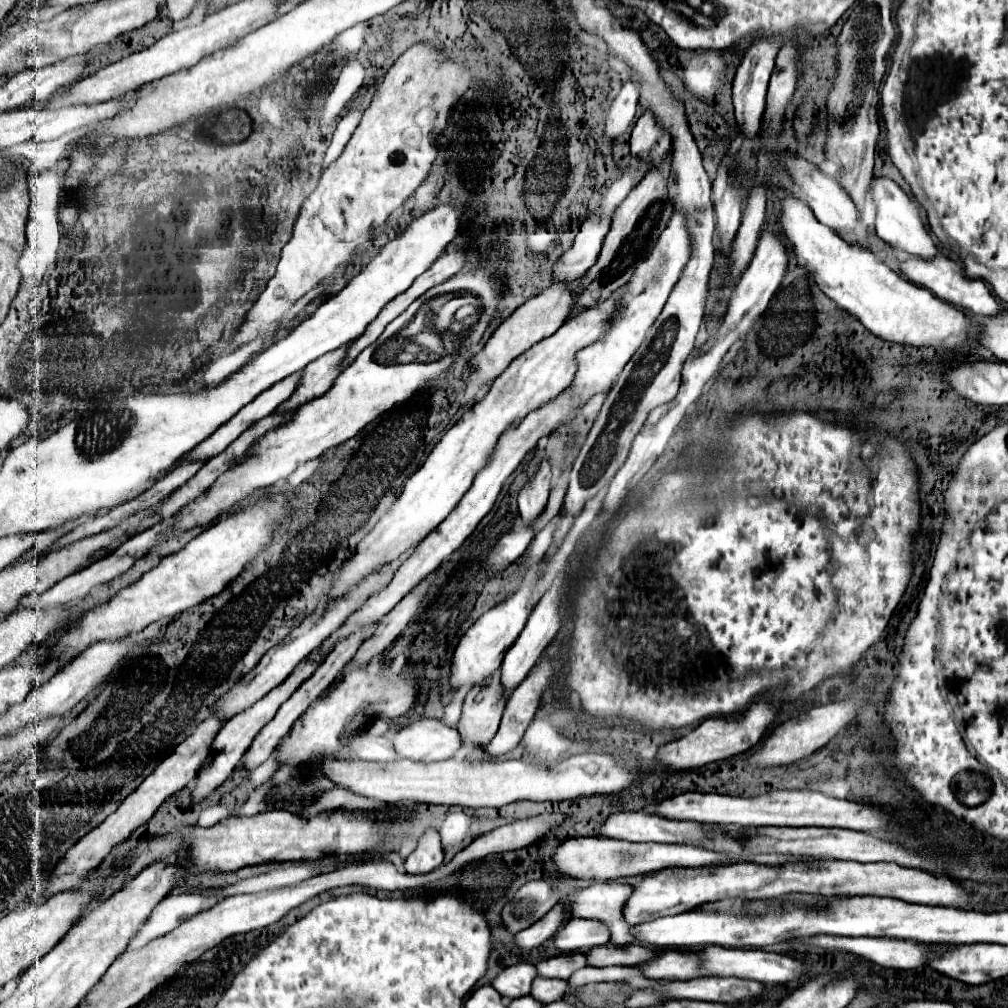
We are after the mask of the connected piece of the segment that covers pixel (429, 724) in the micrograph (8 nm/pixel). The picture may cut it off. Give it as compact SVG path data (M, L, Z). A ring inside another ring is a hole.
M420 719L404 727L394 737L396 753L402 759L432 763L446 761L456 755L464 745L456 727L442 723L440 719Z

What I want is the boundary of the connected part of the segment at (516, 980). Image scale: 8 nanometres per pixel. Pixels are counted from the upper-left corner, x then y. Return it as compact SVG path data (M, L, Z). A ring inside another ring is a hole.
M518 963L512 967L506 967L494 981L492 987L508 999L516 999L530 993L530 985L536 977L536 967L530 963Z

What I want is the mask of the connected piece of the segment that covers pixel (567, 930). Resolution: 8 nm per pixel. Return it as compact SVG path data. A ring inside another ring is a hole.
M566 921L566 925L554 935L554 947L562 953L588 951L598 945L606 945L610 941L608 929L600 925L600 921Z

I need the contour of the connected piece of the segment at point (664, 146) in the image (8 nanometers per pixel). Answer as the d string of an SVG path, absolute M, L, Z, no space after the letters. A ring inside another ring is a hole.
M644 111L644 115L636 121L630 137L630 149L634 157L646 161L660 161L668 155L672 137L670 131L664 129L652 111Z

